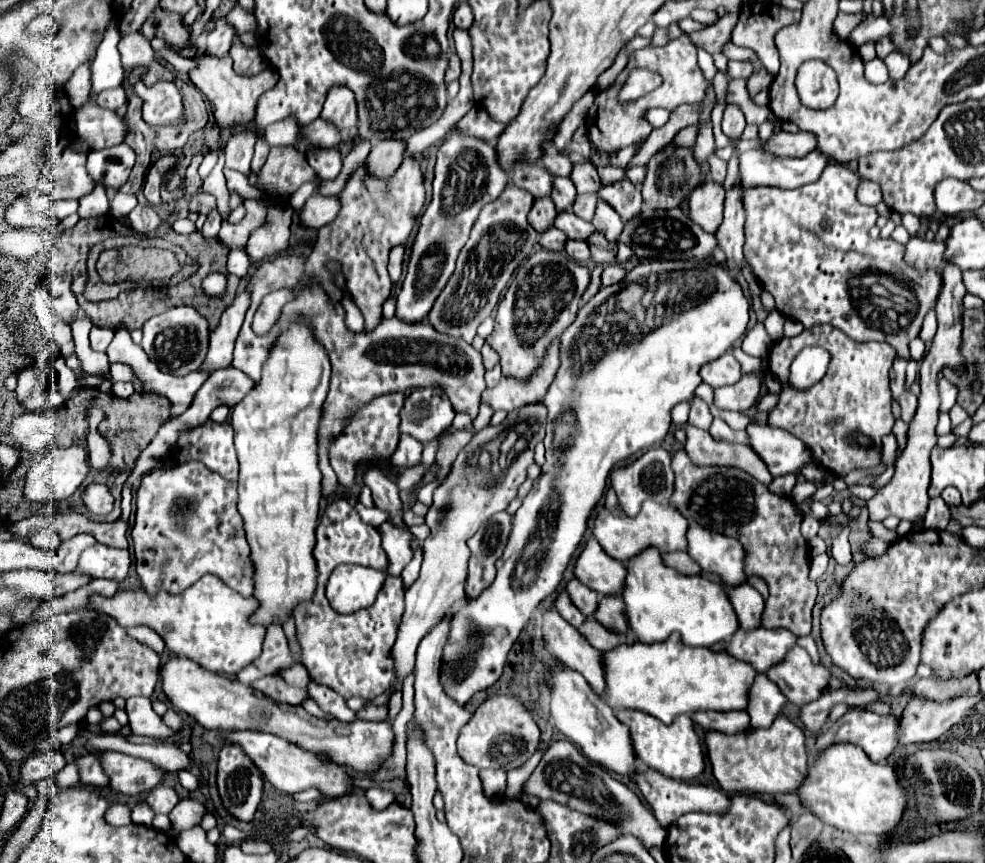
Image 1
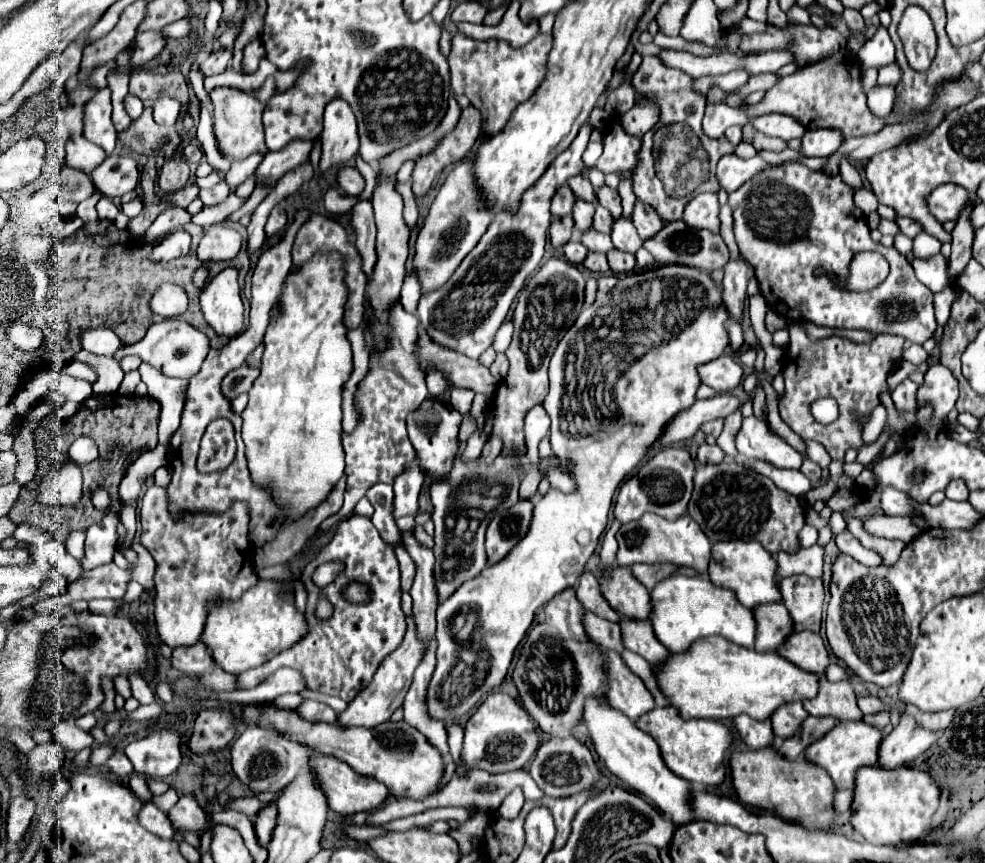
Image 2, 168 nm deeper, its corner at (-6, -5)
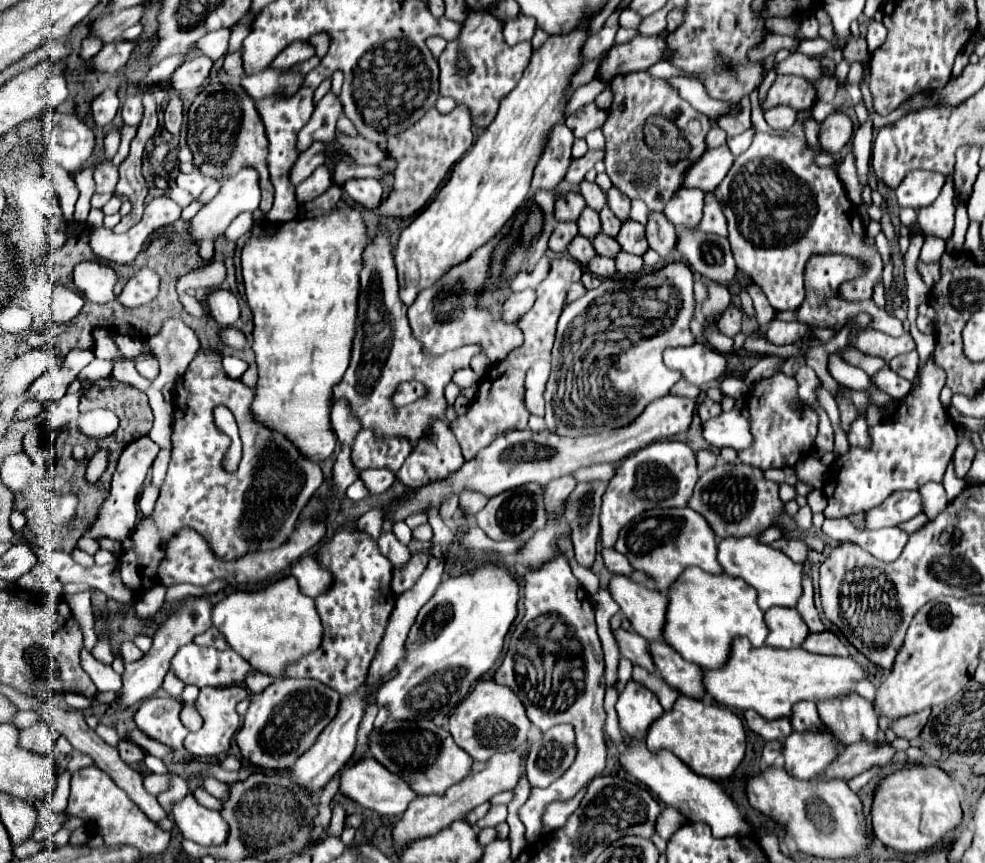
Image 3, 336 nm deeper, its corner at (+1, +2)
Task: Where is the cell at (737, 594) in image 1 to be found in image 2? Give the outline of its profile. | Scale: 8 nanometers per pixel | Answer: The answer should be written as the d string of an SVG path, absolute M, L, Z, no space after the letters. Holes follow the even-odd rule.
M764 604L764 608L754 608L754 616L758 622L758 652L776 652L794 632L794 622L784 604Z

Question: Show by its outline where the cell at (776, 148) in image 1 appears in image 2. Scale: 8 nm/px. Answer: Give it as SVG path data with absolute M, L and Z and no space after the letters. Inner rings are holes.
M820 128L820 130L806 130L802 136L802 152L806 156L824 156L828 158L834 154L844 142L844 136L840 130Z

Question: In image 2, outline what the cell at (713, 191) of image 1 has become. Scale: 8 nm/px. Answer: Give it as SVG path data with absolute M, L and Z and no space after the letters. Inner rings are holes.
M714 192L698 194L684 208L682 220L692 228L706 228L710 232L718 232L720 230L718 212L720 212L720 204L718 204L718 196Z

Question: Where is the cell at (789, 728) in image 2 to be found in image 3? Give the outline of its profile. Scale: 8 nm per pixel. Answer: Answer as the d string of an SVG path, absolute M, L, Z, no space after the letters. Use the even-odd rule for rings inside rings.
M801 701L801 705L797 705L797 709L793 709L789 721L791 721L791 725L793 725L793 731L817 729L817 727L823 725L813 701Z

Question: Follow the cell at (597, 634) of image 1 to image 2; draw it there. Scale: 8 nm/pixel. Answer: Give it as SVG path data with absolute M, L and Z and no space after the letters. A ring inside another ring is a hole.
M624 650L624 652L622 652L622 660L626 662L626 666L628 666L636 676L640 676L640 678L644 680L646 688L652 692L652 696L654 696L654 700L656 700L658 706L670 706L670 700L660 692L658 680L656 680L656 676L654 676L654 672L652 672L652 668L650 668L650 664L648 664L646 660L642 660L638 654L634 654L634 652L630 652L630 650Z

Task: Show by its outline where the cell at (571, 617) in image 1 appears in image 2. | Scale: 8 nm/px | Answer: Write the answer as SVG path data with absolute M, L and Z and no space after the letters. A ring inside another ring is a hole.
M592 612L586 614L584 618L584 624L588 628L588 634L602 646L602 648L608 648L608 650L614 650L616 654L620 654L624 650L624 644L622 644L622 630L616 622L610 622L610 620L604 620Z

